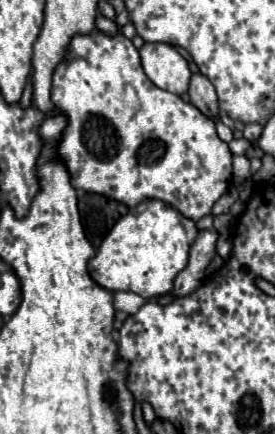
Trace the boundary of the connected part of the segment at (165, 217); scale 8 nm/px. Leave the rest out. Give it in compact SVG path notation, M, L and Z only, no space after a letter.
M159 199L141 201L133 211L121 217L103 239L97 255L89 261L91 277L109 291L133 291L143 299L165 295L173 289L175 277L187 267L189 247L199 229L195 221L181 215Z

